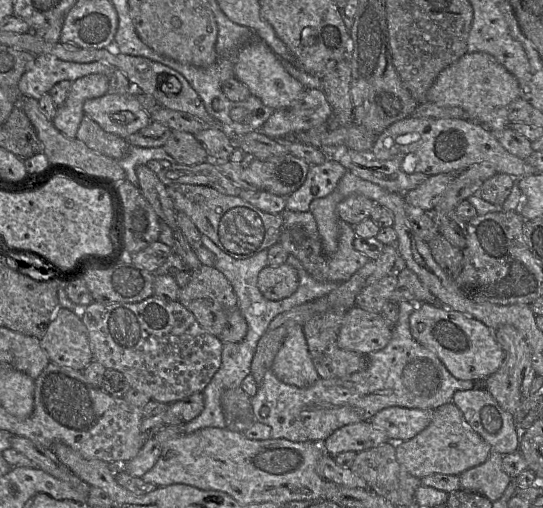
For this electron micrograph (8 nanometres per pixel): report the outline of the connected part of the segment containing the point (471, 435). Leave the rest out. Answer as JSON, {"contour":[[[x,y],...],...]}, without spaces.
{"contour":[[[452,402],[435,409],[430,424],[415,437],[395,444],[399,465],[419,479],[431,474],[459,476],[484,463],[491,452],[490,444],[469,426],[460,409]]]}

